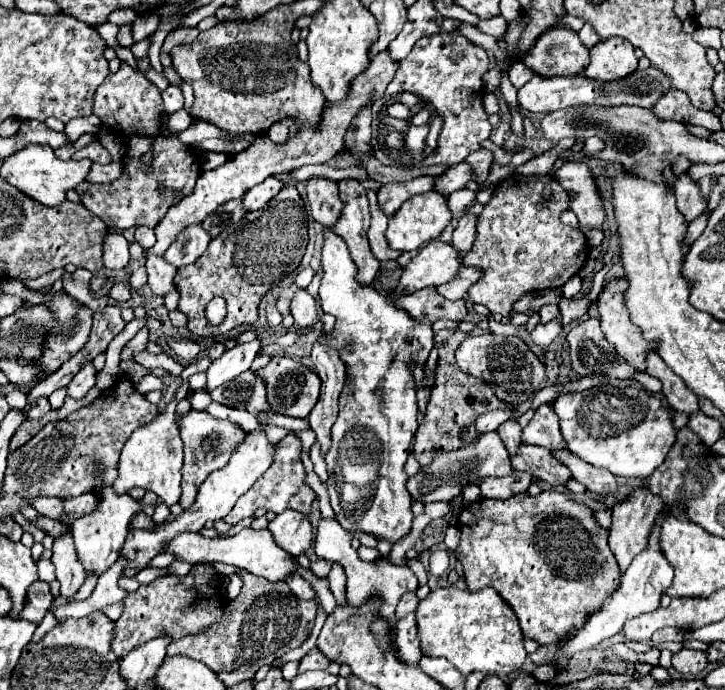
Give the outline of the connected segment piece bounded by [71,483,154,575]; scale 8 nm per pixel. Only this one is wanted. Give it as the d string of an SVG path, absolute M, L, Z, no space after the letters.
M97 483L95 485L95 495L99 497L99 507L95 507L89 515L77 519L73 525L71 525L71 531L73 531L73 539L75 539L75 545L77 545L77 553L79 553L79 559L81 563L85 565L85 571L95 571L97 575L101 575L105 569L109 569L117 557L119 557L119 549L127 537L127 525L129 525L129 519L135 511L144 510L144 513L148 516L152 516L154 513L154 507L147 505L139 505L137 501L125 497L125 495L117 495L111 485L107 483Z

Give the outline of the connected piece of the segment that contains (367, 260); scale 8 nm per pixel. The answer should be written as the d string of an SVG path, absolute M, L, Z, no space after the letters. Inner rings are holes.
M343 179L337 185L343 201L343 217L339 217L339 221L333 225L335 235L339 235L347 243L349 253L359 269L357 279L365 285L373 285L373 279L381 265L373 257L367 243L371 213L369 213L369 201L367 201L365 189L355 179Z

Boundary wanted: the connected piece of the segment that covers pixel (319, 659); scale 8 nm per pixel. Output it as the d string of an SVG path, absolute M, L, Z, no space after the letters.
M315 647L311 649L299 663L299 673L305 673L309 669L327 669L329 667L329 661L325 659L325 655Z

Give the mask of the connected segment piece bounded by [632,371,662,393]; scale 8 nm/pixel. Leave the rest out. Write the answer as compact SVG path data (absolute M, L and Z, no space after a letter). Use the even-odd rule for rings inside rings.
M636 371L632 379L639 382L645 389L652 393L657 393L662 389L662 384L657 378L652 377L644 372Z

